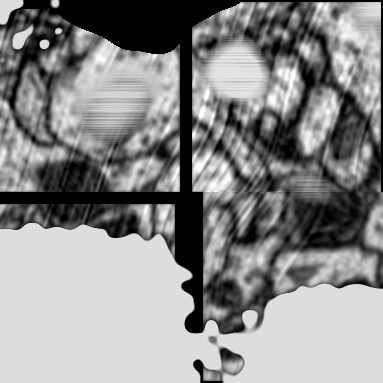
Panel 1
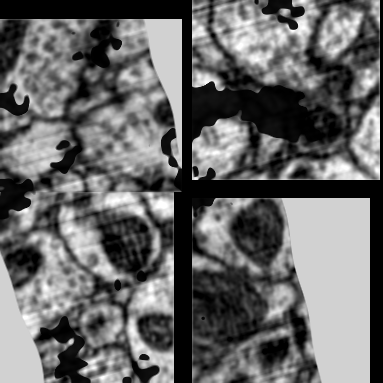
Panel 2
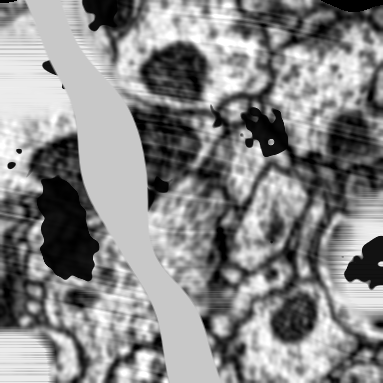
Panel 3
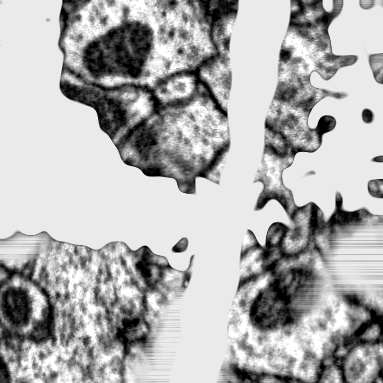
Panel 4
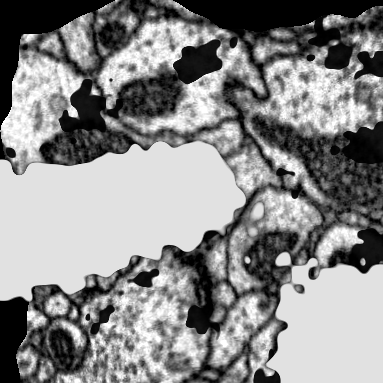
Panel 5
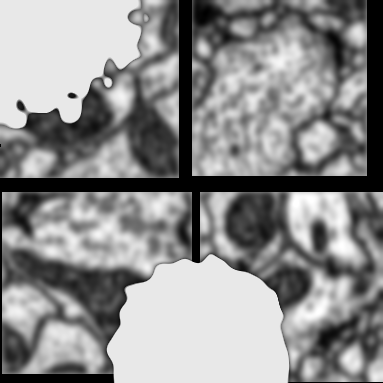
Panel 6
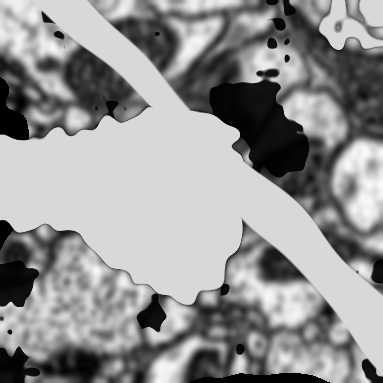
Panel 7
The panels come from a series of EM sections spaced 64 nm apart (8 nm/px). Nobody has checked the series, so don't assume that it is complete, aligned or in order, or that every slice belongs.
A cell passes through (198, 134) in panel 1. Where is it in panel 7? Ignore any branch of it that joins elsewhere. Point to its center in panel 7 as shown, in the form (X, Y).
(249, 24)

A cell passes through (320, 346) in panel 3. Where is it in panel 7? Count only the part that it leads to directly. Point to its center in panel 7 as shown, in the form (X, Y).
(292, 282)

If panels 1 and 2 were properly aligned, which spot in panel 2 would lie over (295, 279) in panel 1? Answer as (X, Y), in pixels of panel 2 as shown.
(77, 209)

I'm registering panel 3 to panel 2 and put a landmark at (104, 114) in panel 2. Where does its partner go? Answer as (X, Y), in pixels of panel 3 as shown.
(230, 319)

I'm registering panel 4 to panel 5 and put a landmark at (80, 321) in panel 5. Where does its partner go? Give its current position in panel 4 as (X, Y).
(38, 274)

